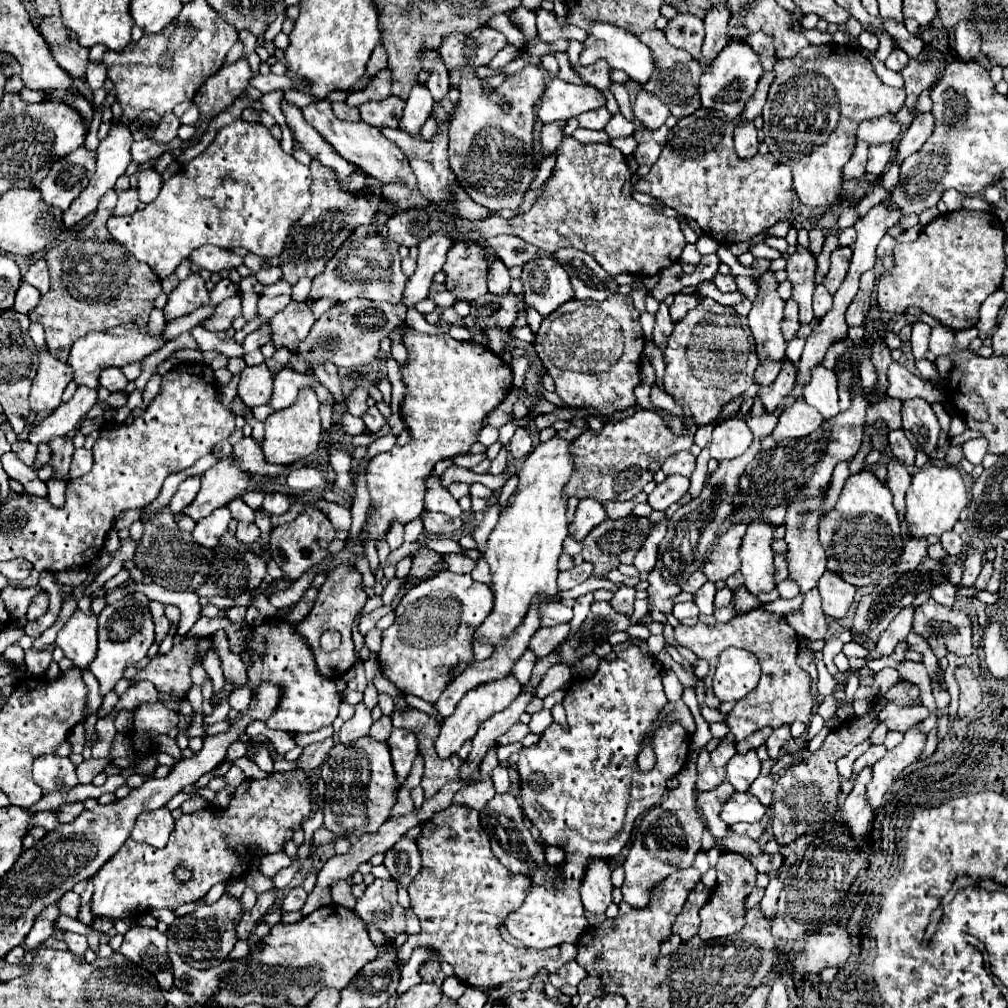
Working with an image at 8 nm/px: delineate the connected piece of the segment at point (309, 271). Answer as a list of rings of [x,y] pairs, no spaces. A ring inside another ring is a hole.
[[[312,160],[310,170],[312,202],[300,216],[300,220],[292,224],[286,246],[280,254],[282,278],[290,284],[296,284],[302,276],[318,276],[320,270],[324,270],[324,262],[328,262],[328,258],[336,254],[336,250],[348,240],[352,230],[356,230],[356,226],[360,224],[374,222],[376,216],[376,202],[368,202],[368,198],[352,198],[348,190],[340,190],[340,180],[336,178],[336,174],[332,174],[332,170],[328,170],[328,166],[320,166],[320,162]]]

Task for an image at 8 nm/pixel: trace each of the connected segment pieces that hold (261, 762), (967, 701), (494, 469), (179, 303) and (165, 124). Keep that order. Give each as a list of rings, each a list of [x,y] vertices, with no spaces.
[[[264,744],[260,750],[254,748],[254,762],[256,762],[262,770],[266,770],[266,772],[272,772],[272,770],[274,770],[274,760],[270,758],[270,752],[268,752],[266,744]]]
[[[956,668],[954,674],[956,674],[958,686],[960,686],[960,698],[962,698],[960,708],[958,708],[958,716],[964,716],[982,700],[982,688],[968,668]]]
[[[502,446],[500,448],[500,452],[498,452],[498,456],[492,460],[492,466],[490,466],[490,474],[500,474],[500,472],[504,472],[506,470],[506,458],[508,458],[508,450],[506,450],[506,446]]]
[[[190,274],[168,296],[168,302],[164,306],[164,316],[166,320],[174,320],[174,318],[194,312],[200,306],[208,306],[208,304],[210,304],[210,292],[204,280],[196,274]]]
[[[166,114],[162,116],[154,136],[152,136],[152,142],[160,142],[160,144],[168,144],[176,138],[176,132],[180,128],[180,120],[174,116],[174,114]]]

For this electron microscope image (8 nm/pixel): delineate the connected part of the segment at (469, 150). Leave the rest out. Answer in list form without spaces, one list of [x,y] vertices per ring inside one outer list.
[[[528,64],[518,74],[508,76],[502,86],[486,88],[482,78],[472,70],[450,70],[450,82],[460,92],[460,104],[450,120],[450,168],[458,178],[458,184],[468,196],[486,206],[490,212],[502,208],[518,208],[530,182],[532,170],[532,126],[534,106],[546,88],[546,72]]]

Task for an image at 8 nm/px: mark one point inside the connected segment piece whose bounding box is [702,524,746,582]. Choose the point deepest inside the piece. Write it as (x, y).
(723, 562)

